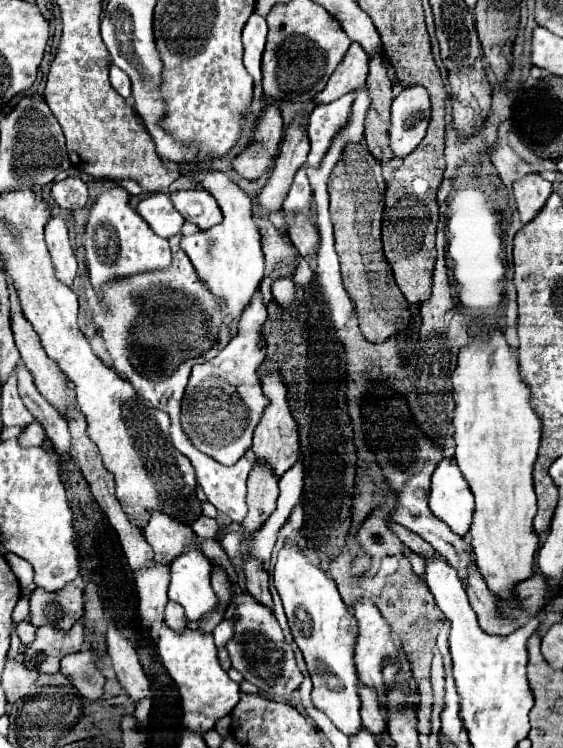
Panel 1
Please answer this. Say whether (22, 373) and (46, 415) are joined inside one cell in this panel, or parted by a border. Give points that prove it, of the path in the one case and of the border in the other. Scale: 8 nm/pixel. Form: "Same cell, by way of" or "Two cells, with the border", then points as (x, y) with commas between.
Same cell, by way of (39, 400)

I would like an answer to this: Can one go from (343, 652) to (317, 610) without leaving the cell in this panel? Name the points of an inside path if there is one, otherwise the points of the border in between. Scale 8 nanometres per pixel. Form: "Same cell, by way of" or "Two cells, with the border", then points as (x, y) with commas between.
Same cell, by way of (319, 641)

